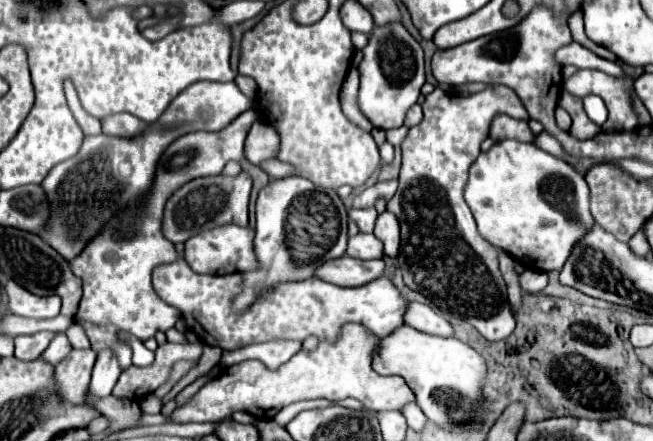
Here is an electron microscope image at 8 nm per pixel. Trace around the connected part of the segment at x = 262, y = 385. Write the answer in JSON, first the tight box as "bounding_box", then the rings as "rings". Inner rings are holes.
{"bounding_box":[170,323,416,423],"rings":[[[348,323],[340,329],[340,333],[336,335],[334,341],[318,341],[318,347],[312,351],[300,349],[288,363],[284,363],[278,369],[268,369],[264,363],[260,361],[242,361],[238,365],[232,365],[224,371],[224,375],[210,379],[194,397],[192,401],[188,401],[188,405],[178,407],[172,411],[170,419],[174,423],[190,423],[190,421],[224,421],[228,417],[232,417],[234,411],[246,411],[250,415],[254,415],[256,419],[262,419],[262,413],[266,415],[266,419],[272,419],[272,415],[276,411],[280,411],[282,407],[294,403],[294,401],[302,401],[302,399],[328,399],[328,401],[340,401],[340,399],[358,399],[366,409],[372,411],[402,411],[404,405],[414,403],[416,397],[410,391],[410,387],[406,385],[406,381],[402,377],[382,377],[372,369],[372,357],[374,351],[380,343],[380,337],[374,335],[372,331],[368,331],[364,325],[360,323]]]}

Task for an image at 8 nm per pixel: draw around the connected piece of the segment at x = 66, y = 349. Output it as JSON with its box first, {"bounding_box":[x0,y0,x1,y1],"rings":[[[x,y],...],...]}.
{"bounding_box":[40,333,72,365],"rings":[[[58,333],[58,335],[52,339],[52,343],[48,345],[48,349],[46,349],[40,357],[42,357],[46,363],[50,363],[50,365],[58,365],[70,351],[72,351],[72,345],[70,345],[68,337],[66,337],[64,333]]]}

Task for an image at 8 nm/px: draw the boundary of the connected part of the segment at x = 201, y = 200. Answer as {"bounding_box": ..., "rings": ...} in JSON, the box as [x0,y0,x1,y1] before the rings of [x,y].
{"bounding_box":[162,173,252,243],"rings":[[[240,173],[238,177],[198,177],[176,189],[164,207],[162,217],[162,233],[172,243],[184,243],[192,235],[200,233],[202,229],[210,229],[224,223],[236,223],[246,227],[248,225],[248,199],[252,191],[252,179],[248,173]]]}

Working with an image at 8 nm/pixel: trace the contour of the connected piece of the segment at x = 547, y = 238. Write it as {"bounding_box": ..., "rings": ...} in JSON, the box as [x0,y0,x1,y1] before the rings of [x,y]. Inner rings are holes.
{"bounding_box":[464,139,592,271],"rings":[[[516,139],[498,141],[490,151],[480,153],[470,167],[470,179],[464,189],[466,203],[474,213],[480,235],[494,247],[510,253],[524,267],[540,271],[562,269],[572,251],[572,243],[576,243],[576,239],[582,239],[584,231],[592,227],[588,195],[590,189],[580,173],[572,171],[572,167],[568,167],[562,159],[552,157],[534,143],[522,143]]]}

